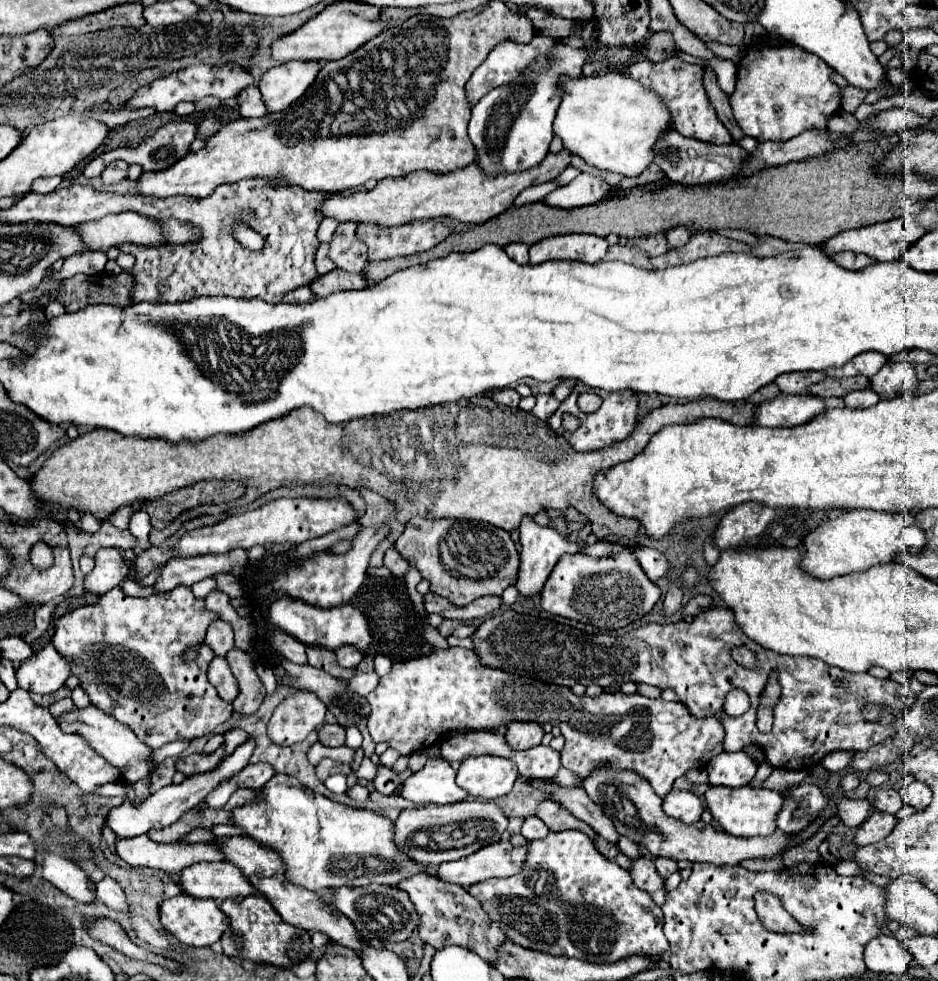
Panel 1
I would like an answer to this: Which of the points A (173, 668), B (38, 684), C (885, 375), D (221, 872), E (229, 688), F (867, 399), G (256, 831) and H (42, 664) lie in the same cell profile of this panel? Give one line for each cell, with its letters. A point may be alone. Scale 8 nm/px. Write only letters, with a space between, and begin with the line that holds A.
A
B H
C
D
E
F
G

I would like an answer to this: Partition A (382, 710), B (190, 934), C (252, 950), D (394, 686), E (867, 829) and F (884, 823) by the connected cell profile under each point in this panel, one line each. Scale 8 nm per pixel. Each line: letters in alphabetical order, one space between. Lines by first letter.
A D
B
C
E F

